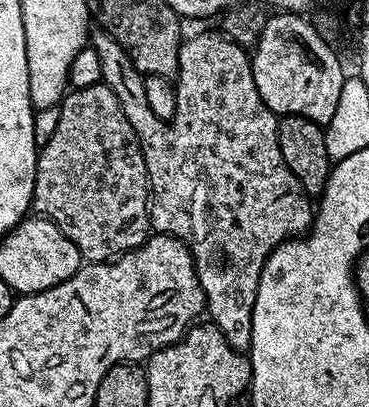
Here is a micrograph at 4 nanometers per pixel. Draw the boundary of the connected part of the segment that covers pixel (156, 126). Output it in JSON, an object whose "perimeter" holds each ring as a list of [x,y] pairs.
{"perimeter":[[[97,29],[92,32],[91,45],[99,53],[99,61],[103,64],[103,81],[119,97],[119,105],[123,105],[123,113],[127,113],[127,121],[131,121],[131,129],[135,129],[141,152],[145,158],[147,173],[149,174],[149,190],[151,192],[149,217],[152,230],[163,235],[173,235],[188,247],[193,255],[193,264],[197,270],[199,285],[205,294],[205,311],[207,315],[210,315],[208,318],[211,320],[212,326],[221,330],[223,337],[231,345],[231,349],[245,353],[248,352],[249,346],[251,346],[251,321],[255,309],[255,293],[259,289],[259,277],[263,273],[263,265],[270,253],[281,243],[308,232],[313,225],[315,207],[310,196],[306,195],[305,190],[299,185],[295,173],[291,173],[291,169],[287,169],[287,165],[283,161],[283,153],[279,153],[278,116],[274,115],[271,108],[265,104],[263,97],[259,97],[259,89],[255,89],[250,52],[242,44],[226,37],[224,34],[221,35],[193,35],[190,39],[188,36],[182,42],[179,49],[179,65],[175,76],[177,104],[175,105],[175,117],[171,121],[160,119],[155,117],[155,113],[151,113],[151,105],[147,105],[147,89],[145,88],[144,78],[141,72],[135,69],[131,57],[122,49],[119,41],[111,38],[106,31]]]}

